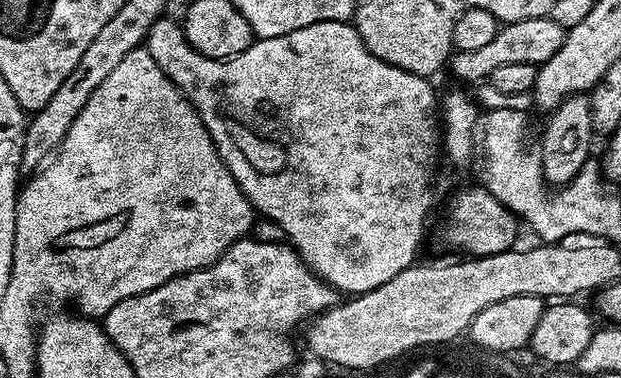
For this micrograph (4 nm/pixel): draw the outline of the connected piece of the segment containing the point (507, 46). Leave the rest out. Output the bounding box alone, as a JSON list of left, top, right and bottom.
[447,16,566,84]

